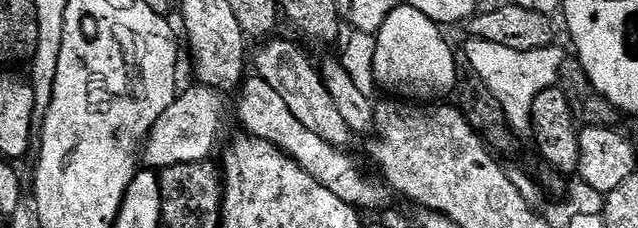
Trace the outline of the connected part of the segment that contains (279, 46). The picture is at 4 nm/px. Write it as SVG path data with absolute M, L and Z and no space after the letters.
M270 38L258 47L261 49L257 52L256 75L263 82L267 82L267 86L271 86L271 90L275 90L275 94L279 94L283 102L287 102L287 110L291 110L291 114L295 114L295 118L299 118L299 122L303 122L303 126L311 130L311 134L319 134L319 138L331 142L331 146L348 149L348 144L355 140L354 132L338 113L334 99L327 92L318 65L309 61L308 54L299 45L292 44L289 40L277 39Z

